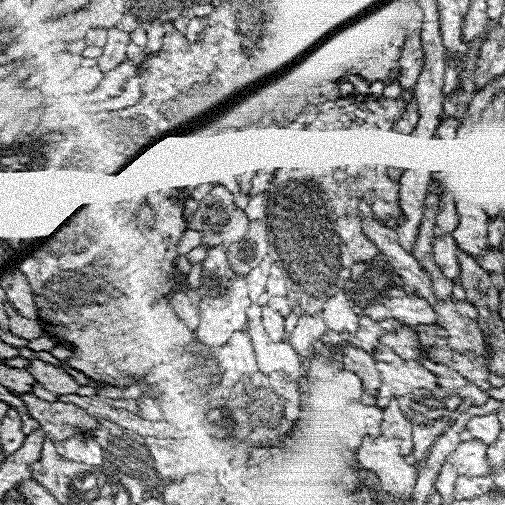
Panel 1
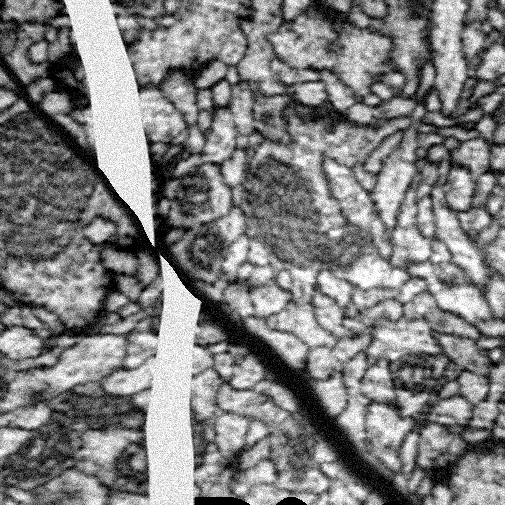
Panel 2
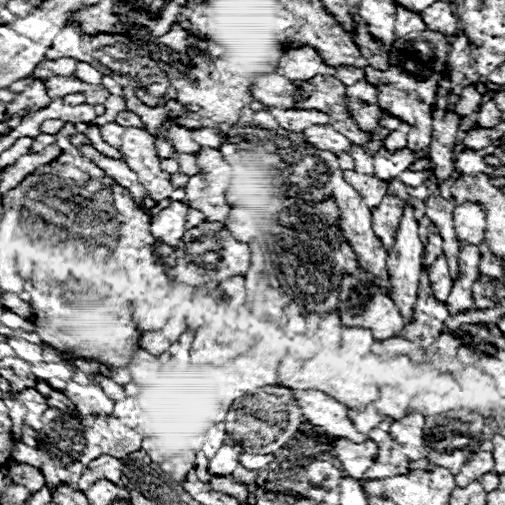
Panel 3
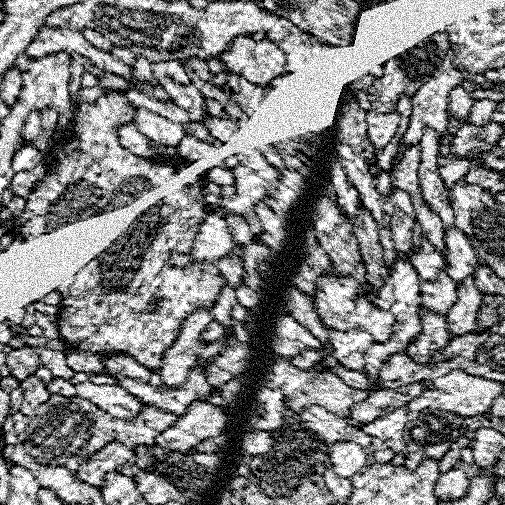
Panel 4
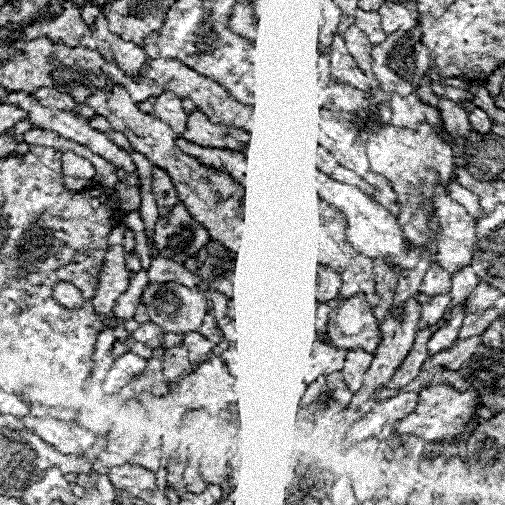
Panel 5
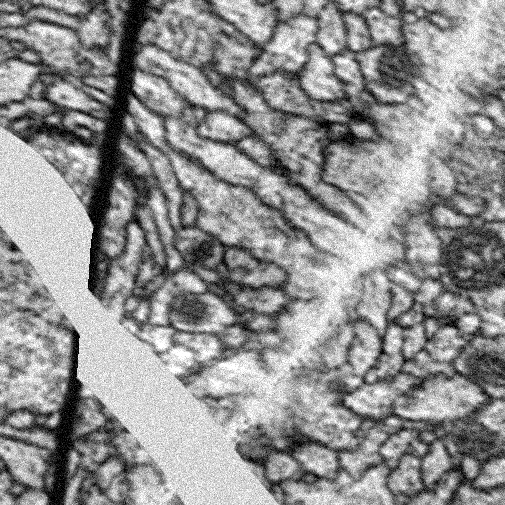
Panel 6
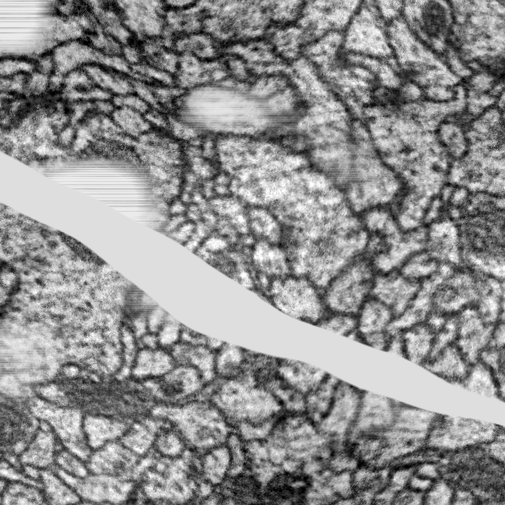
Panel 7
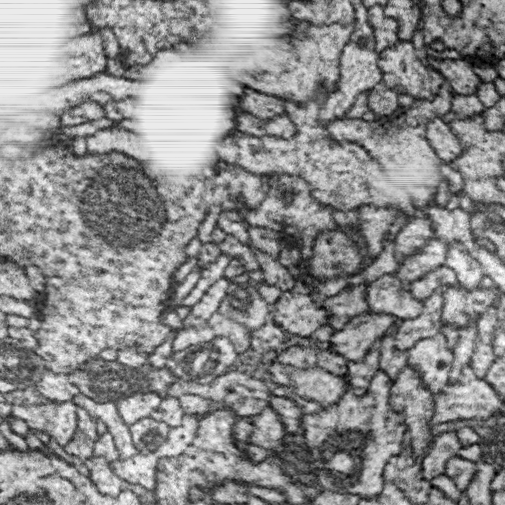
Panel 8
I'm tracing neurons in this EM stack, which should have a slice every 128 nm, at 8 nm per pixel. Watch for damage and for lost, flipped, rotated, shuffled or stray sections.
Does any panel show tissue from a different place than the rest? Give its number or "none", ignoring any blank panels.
none

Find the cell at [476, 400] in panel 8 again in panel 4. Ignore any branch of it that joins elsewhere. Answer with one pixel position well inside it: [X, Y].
[382, 401]

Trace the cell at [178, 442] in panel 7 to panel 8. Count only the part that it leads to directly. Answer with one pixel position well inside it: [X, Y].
[192, 404]

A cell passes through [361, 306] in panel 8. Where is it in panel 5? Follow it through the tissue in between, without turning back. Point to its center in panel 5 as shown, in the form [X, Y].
[386, 280]

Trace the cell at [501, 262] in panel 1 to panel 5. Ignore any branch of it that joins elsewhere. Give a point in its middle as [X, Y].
[476, 323]

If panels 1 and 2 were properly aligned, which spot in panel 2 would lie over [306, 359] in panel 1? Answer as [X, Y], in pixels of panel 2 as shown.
[292, 329]

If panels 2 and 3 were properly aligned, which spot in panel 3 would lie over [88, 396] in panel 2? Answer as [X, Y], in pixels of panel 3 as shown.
[135, 460]

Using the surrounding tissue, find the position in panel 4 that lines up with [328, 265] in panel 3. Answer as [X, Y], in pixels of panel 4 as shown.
[311, 265]

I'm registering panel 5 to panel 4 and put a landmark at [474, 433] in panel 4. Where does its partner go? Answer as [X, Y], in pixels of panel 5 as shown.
[440, 462]

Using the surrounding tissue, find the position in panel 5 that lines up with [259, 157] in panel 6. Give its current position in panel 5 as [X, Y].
[241, 157]

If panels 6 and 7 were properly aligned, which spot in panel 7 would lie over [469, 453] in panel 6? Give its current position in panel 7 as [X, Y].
[469, 483]

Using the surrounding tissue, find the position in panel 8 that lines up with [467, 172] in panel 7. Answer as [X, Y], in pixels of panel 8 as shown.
[468, 177]

